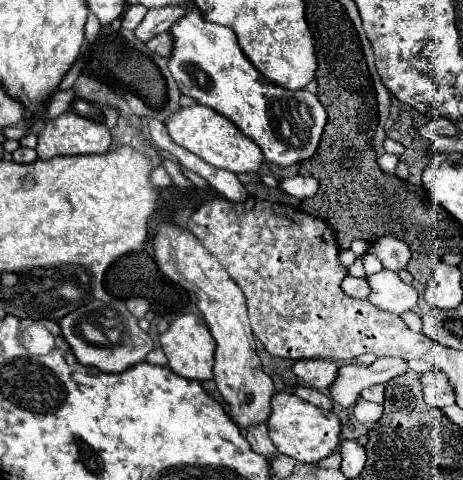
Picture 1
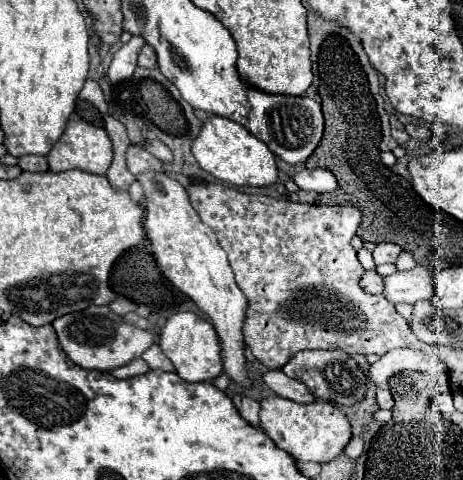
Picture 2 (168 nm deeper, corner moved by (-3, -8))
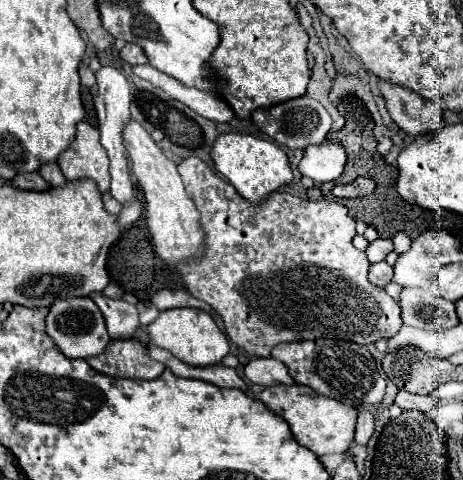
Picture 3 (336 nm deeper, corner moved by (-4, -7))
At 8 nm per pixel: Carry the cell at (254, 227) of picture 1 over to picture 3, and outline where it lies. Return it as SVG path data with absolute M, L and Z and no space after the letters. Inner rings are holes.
M196 157L180 161L178 173L186 193L200 211L208 245L206 259L180 267L180 275L190 295L208 303L222 317L230 341L238 347L254 357L272 357L272 349L280 343L328 337L370 345L378 339L390 339L400 331L400 305L384 289L368 281L370 261L366 253L352 245L356 221L348 215L344 205L326 199L308 201L278 191L268 195L262 203L250 203Z

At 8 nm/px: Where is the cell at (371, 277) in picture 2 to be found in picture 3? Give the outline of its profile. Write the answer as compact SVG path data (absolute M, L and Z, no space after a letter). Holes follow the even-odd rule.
M386 261L374 263L374 265L370 265L368 279L370 279L376 287L386 287L386 285L392 281L392 267L390 267Z

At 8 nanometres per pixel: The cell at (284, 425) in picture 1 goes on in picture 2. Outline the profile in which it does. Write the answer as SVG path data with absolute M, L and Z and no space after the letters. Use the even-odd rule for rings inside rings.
M271 396L261 400L261 428L275 444L299 462L329 462L337 458L351 440L351 424L347 416L331 402L315 400L311 404L295 404L293 400Z

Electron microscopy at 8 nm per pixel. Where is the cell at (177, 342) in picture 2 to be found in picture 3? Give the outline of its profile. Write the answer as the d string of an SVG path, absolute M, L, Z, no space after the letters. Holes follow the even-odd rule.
M168 309L162 311L160 317L148 325L150 343L170 351L176 359L192 367L210 367L218 365L228 353L230 345L226 335L218 329L214 319L202 309Z

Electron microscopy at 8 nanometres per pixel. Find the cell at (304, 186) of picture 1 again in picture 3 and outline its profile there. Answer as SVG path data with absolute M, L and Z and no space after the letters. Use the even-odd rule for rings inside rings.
M324 141L322 147L308 147L308 151L304 151L302 161L298 163L298 171L310 177L316 185L322 185L326 181L338 179L344 169L344 163L344 149L338 143Z

